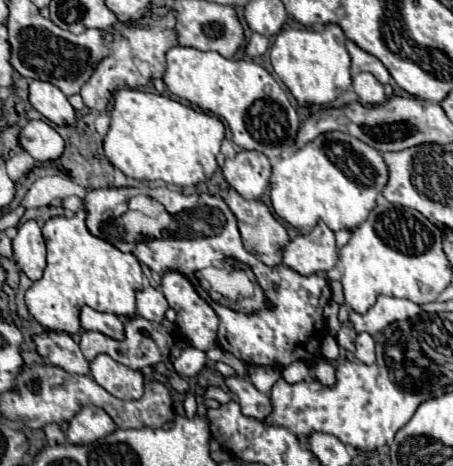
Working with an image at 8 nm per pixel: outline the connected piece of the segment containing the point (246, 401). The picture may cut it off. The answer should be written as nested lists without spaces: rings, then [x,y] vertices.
[[[233,376],[233,378],[227,378],[227,386],[229,386],[229,390],[233,390],[239,396],[239,404],[241,404],[241,410],[245,412],[245,416],[265,422],[265,418],[273,412],[271,398],[267,394],[259,392],[249,380]]]

